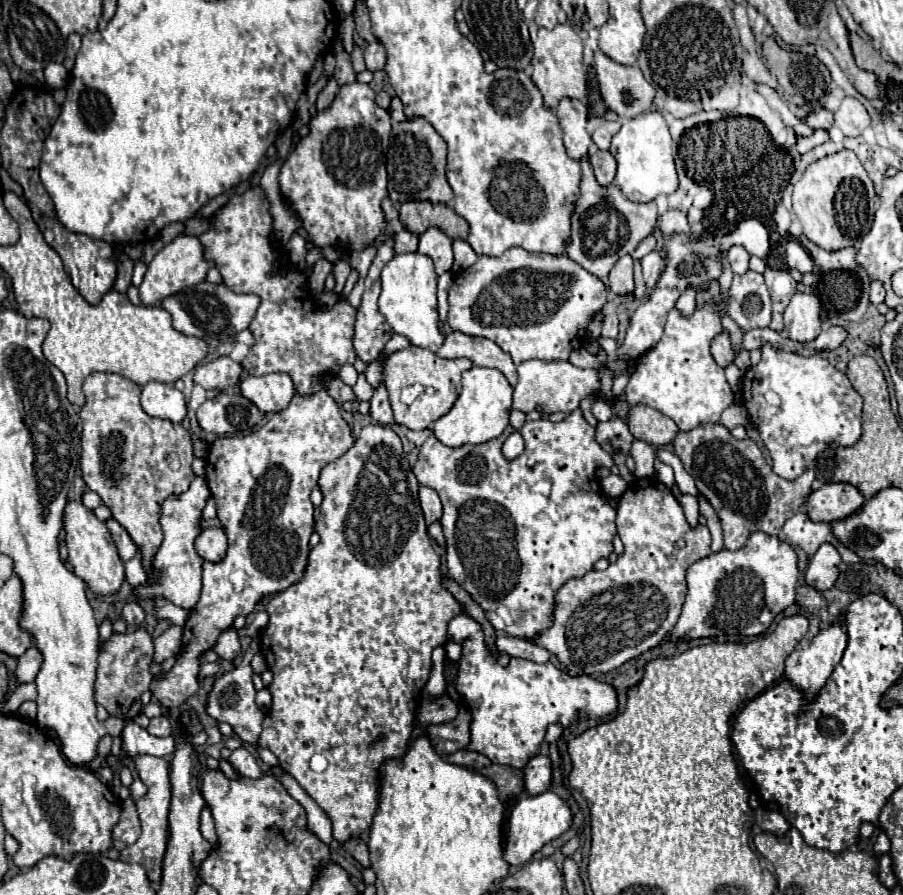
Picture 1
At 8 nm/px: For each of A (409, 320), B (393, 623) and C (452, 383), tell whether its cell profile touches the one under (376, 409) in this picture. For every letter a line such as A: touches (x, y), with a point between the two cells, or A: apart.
A: apart
B: touches (382, 423)
C: touches (389, 401)

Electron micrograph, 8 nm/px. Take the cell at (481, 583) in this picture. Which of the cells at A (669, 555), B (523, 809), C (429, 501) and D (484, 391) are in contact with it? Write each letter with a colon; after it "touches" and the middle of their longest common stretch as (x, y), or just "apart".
A: touches (554, 602)
B: apart
C: touches (438, 496)
D: touches (467, 443)

